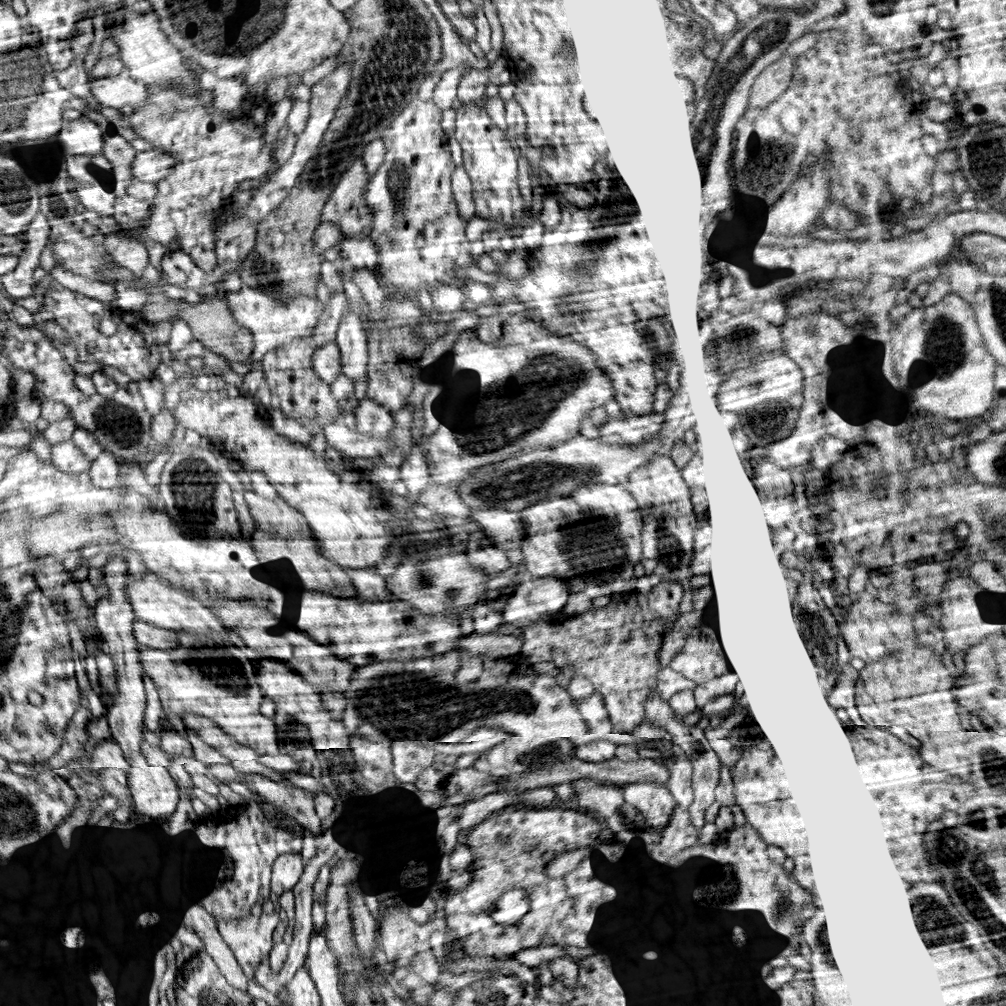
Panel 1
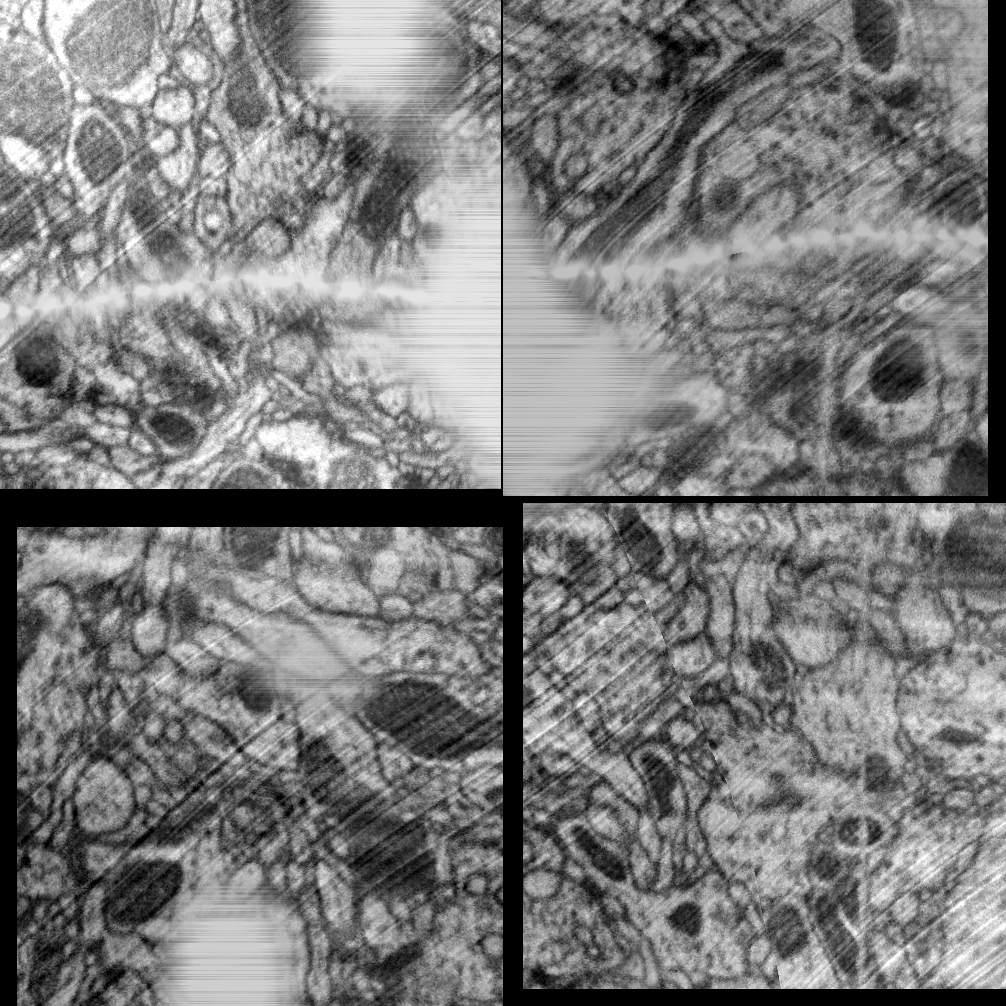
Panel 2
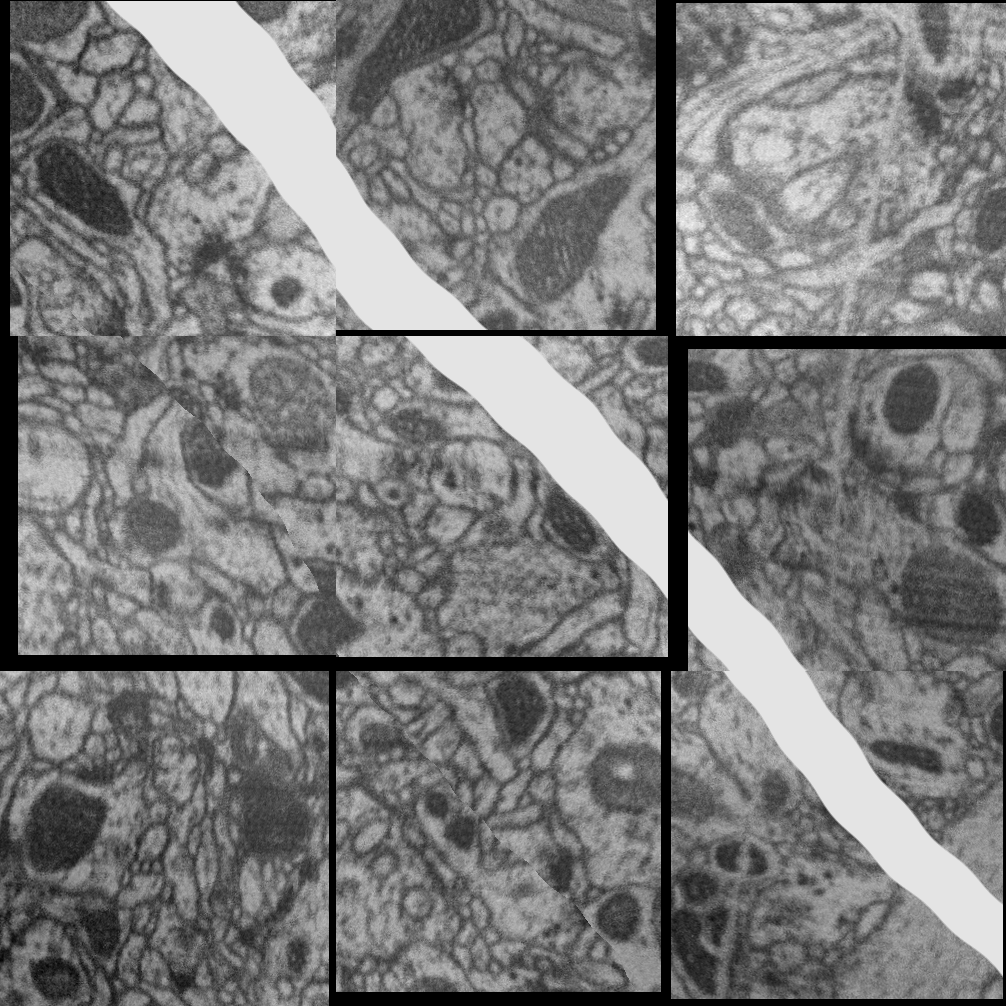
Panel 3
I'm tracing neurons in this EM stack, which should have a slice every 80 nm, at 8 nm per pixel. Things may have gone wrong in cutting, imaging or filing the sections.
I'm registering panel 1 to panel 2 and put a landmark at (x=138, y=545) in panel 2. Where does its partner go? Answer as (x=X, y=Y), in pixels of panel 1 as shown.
(x=85, y=518)

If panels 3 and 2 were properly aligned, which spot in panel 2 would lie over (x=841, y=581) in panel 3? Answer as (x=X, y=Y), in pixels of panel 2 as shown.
(x=874, y=560)

